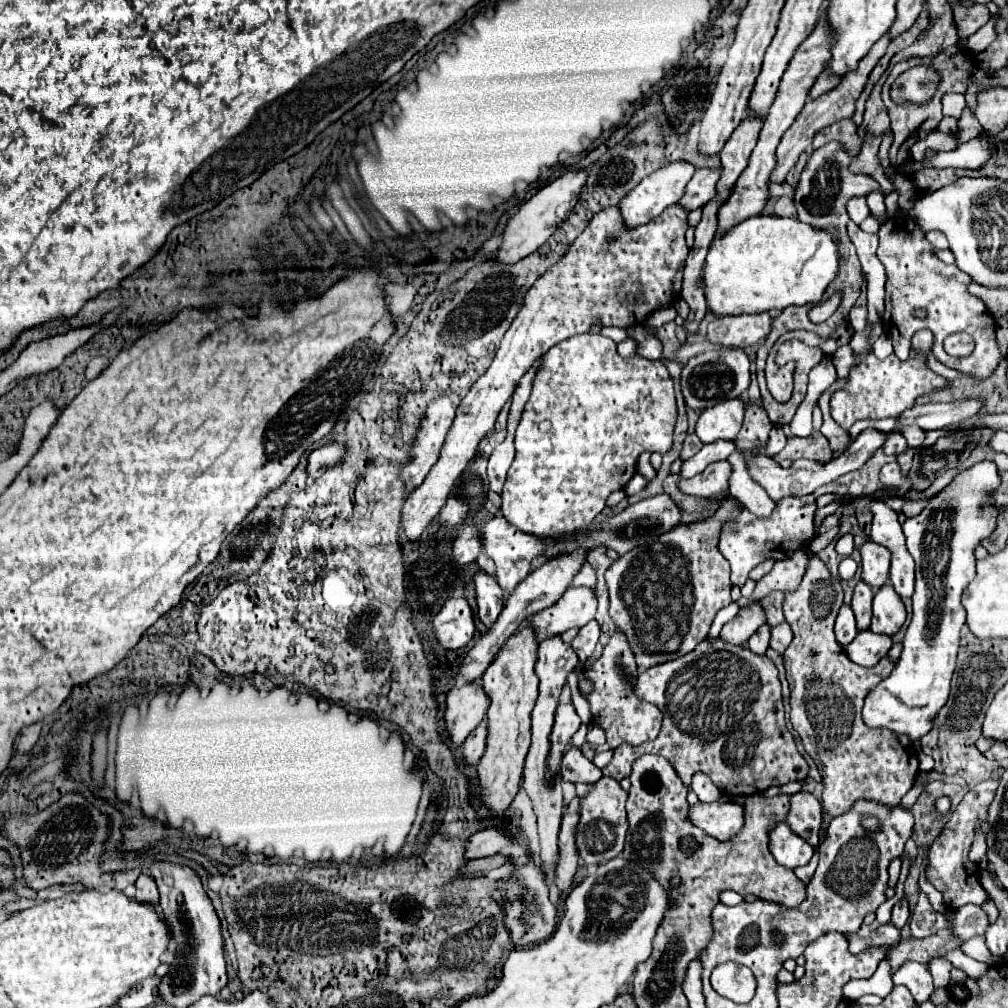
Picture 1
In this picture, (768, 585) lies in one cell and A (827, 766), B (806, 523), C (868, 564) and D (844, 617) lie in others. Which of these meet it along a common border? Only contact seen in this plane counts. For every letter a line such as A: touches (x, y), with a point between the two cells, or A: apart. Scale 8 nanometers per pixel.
A: touches (801, 579)
B: touches (792, 553)
C: apart
D: apart

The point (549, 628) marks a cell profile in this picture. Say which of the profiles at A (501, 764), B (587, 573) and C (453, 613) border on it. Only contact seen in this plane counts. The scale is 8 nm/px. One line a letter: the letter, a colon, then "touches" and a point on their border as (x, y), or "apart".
A: touches (533, 632)
B: touches (583, 587)
C: apart

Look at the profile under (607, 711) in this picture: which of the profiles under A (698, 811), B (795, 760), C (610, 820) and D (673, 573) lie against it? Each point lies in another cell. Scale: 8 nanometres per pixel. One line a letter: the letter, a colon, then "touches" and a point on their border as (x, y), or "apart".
A: apart
B: touches (647, 702)
C: apart
D: touches (630, 647)

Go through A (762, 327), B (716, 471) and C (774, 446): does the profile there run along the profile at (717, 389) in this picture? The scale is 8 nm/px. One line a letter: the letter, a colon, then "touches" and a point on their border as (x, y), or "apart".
A: touches (734, 348)
B: apart
C: apart

